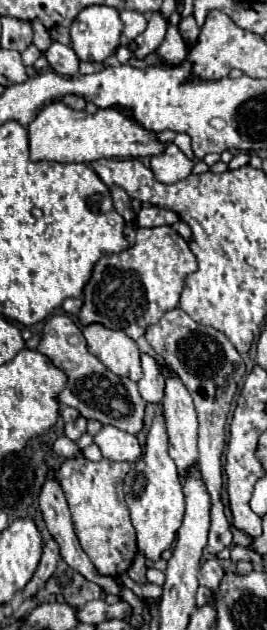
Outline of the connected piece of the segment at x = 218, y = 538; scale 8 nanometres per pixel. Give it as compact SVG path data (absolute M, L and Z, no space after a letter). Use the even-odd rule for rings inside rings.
M181 308L165 312L157 324L151 324L147 328L145 338L157 352L157 356L163 358L179 374L181 382L195 402L195 410L199 416L199 470L211 498L211 530L207 550L217 556L221 550L229 548L233 540L231 524L225 518L221 504L221 454L225 448L227 414L237 392L237 384L245 374L245 362L223 332L193 322Z

